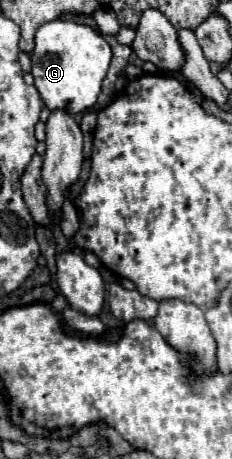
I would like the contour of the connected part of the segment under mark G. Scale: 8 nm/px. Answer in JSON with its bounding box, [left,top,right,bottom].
[30,20,112,116]

